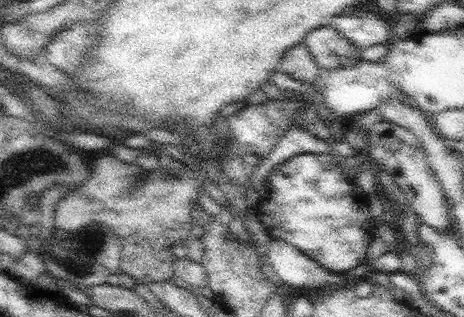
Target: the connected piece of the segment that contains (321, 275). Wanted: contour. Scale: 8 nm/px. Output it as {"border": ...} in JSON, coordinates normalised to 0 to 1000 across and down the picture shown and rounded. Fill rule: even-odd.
{"border":[[[584,751],[578,814],[610,893],[631,909],[692,915],[716,896],[731,902],[731,912],[744,902],[741,861],[711,858],[621,760]]]}

